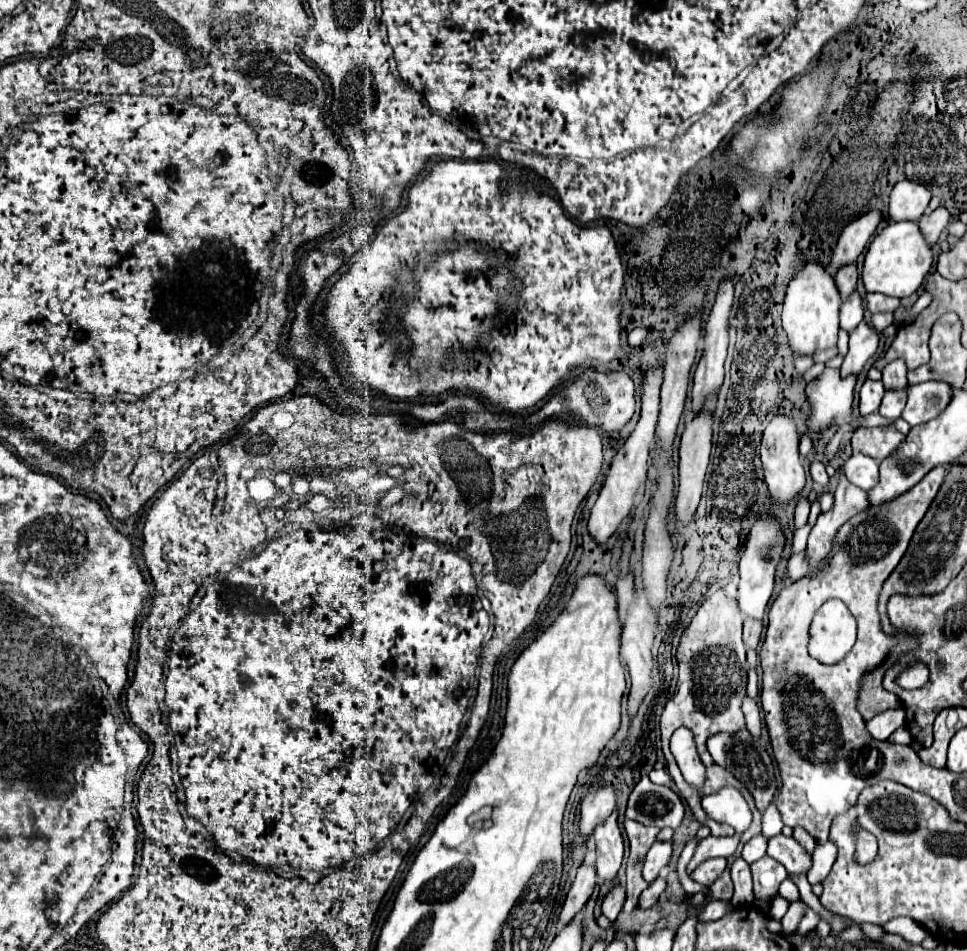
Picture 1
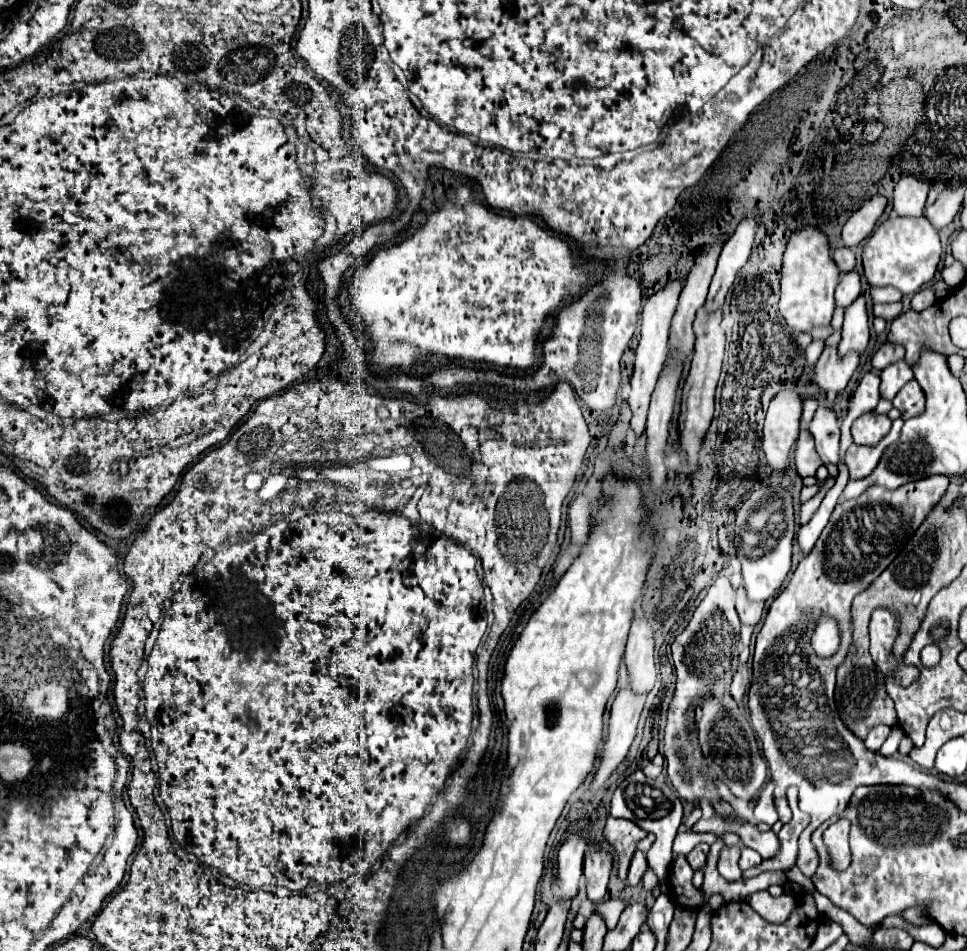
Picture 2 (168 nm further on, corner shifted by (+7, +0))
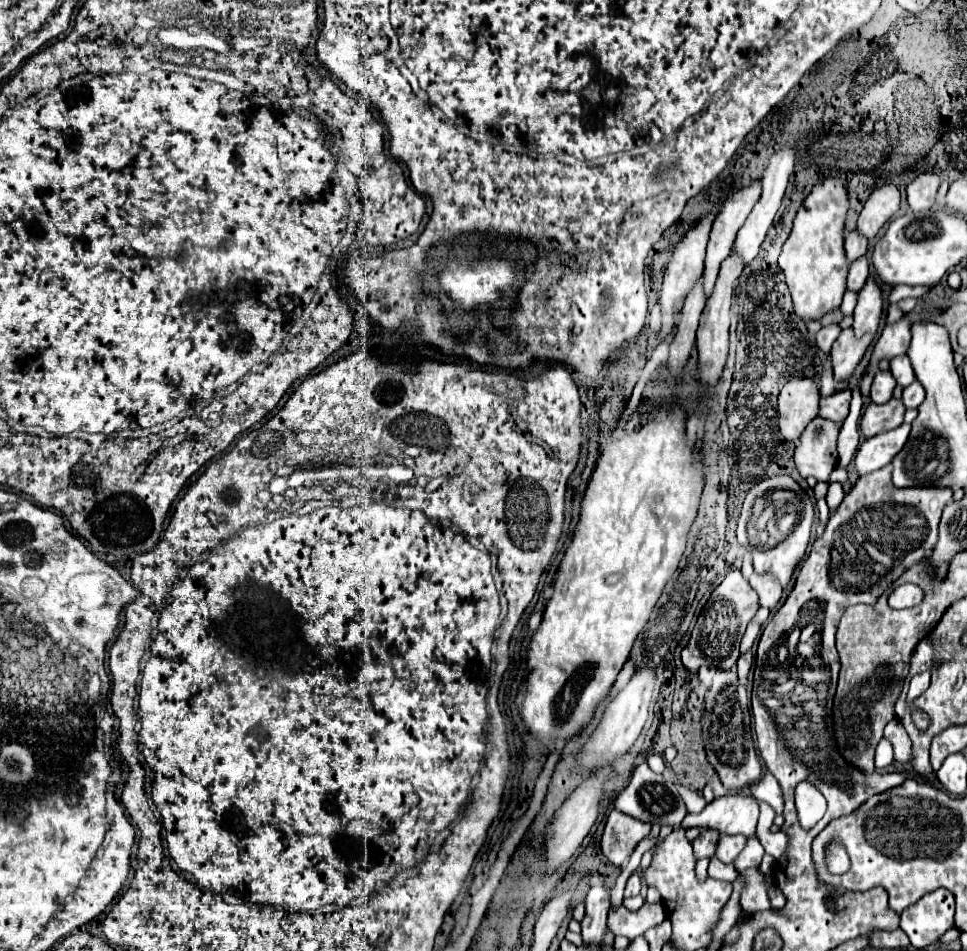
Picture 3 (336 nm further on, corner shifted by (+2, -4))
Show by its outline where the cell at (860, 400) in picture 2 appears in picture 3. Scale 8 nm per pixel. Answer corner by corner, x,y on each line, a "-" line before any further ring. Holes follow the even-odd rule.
877,370
875,378
873,378
873,384
871,384
871,400
875,404
889,402
895,384
897,382
895,382
895,378
893,378
893,374
889,370

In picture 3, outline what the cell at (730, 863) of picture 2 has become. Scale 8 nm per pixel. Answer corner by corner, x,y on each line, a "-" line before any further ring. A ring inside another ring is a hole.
721,834
719,844
717,844
717,850
715,850
715,856
717,856
721,862
731,864
733,858
745,848
745,842
747,842
747,838
741,836
741,834
735,834
735,836

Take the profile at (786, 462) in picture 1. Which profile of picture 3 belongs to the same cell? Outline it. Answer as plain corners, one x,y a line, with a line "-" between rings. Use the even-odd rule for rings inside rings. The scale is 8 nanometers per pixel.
811,378
789,380
779,394
779,430
787,440
797,440
801,430
819,414
819,384

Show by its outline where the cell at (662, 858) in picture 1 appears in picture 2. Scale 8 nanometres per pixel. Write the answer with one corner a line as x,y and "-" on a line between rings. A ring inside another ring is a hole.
636,852
634,854
634,858
632,858
632,864
630,864
630,872
628,872
628,884
630,886
636,886
640,880
642,880
642,876
644,876
644,872
648,870
648,860
646,860
646,854
644,852

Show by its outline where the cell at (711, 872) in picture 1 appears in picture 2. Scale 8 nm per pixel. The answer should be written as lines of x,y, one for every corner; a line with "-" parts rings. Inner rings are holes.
698,844
686,858
688,858
688,862
690,862
690,866
692,866
692,870
702,870
704,866
706,866
706,856
708,856
708,850
710,850
710,846
708,844

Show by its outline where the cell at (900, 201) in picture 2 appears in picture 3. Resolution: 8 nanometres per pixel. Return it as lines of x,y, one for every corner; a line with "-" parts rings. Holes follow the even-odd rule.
923,172
919,174
909,186
907,186
907,202
913,212
929,210
935,204
935,194
939,190
941,178
935,172

